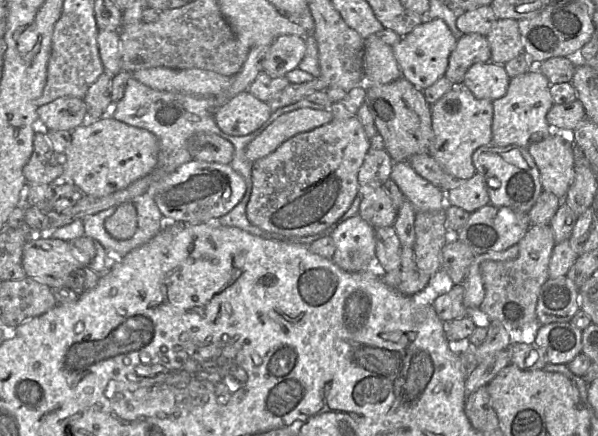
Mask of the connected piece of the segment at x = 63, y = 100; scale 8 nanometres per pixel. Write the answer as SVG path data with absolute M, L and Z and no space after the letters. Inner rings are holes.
M61 97L38 106L37 114L39 128L73 131L87 121L87 106L82 98Z

